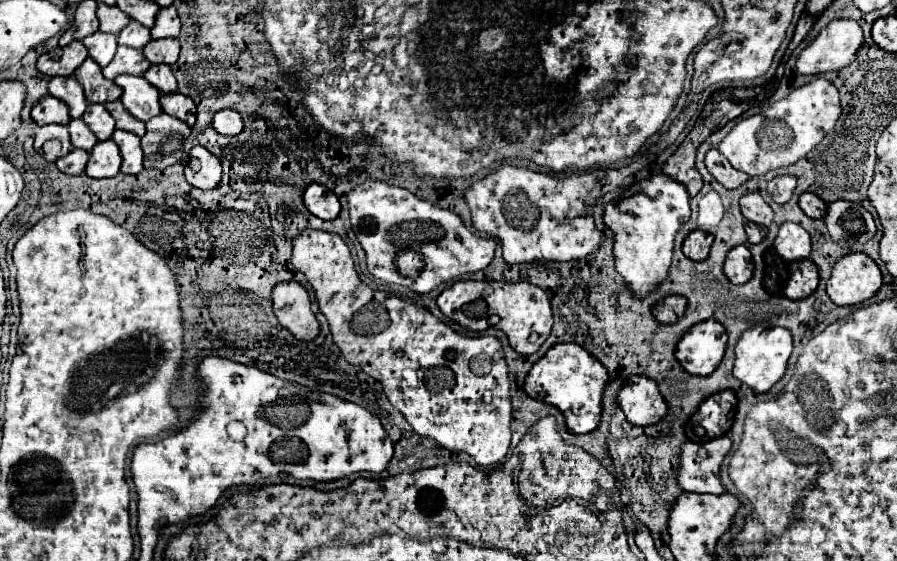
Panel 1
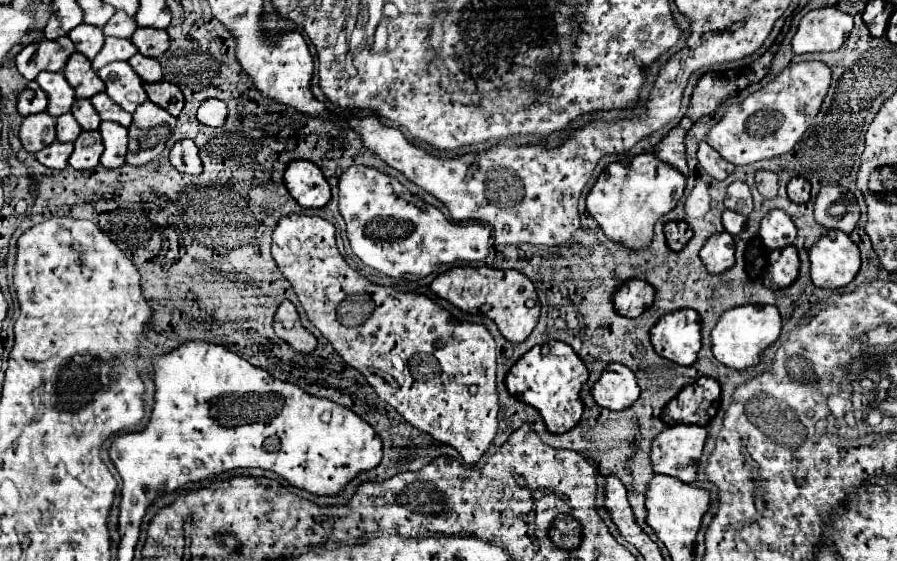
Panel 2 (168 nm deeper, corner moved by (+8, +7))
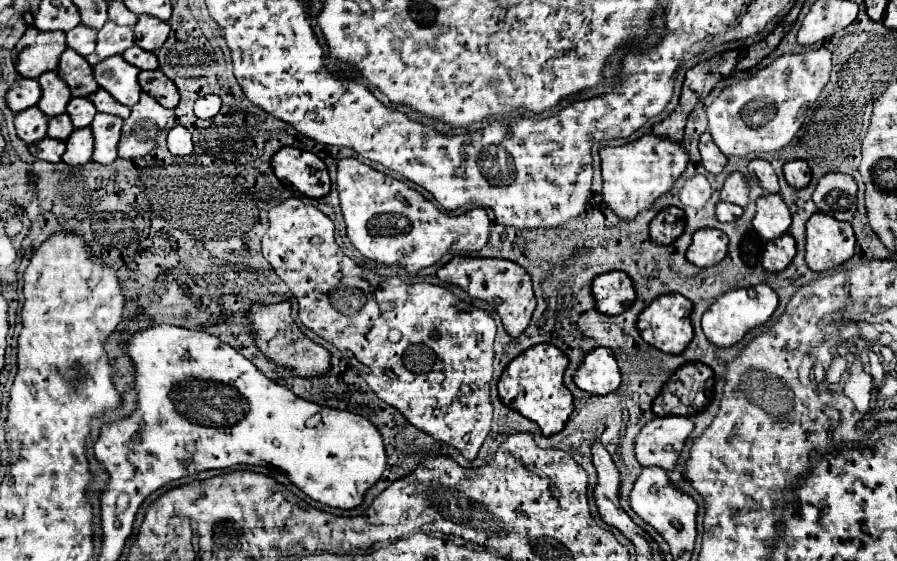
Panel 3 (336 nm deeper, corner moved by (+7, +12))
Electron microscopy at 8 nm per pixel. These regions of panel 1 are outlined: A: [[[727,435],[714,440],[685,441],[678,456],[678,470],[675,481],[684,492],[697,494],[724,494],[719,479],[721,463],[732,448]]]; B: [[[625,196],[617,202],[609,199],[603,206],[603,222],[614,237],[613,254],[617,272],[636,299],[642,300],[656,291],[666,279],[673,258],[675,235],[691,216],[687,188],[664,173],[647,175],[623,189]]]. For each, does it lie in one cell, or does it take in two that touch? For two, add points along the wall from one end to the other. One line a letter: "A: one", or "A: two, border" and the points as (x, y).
A: one
B: one

